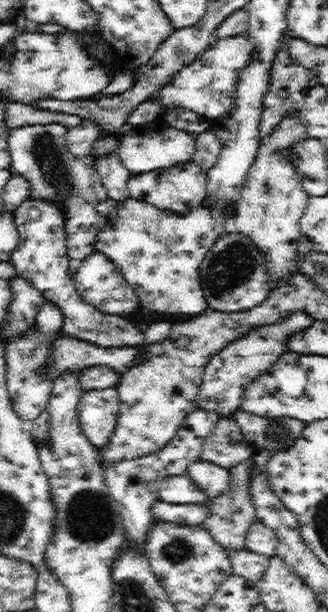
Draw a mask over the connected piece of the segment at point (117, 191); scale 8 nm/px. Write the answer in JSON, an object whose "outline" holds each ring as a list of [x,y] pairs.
{"outline":[[[117,152],[101,155],[97,160],[87,160],[101,179],[102,185],[106,188],[109,198],[117,202],[130,197],[127,182],[132,173],[125,168]]]}

